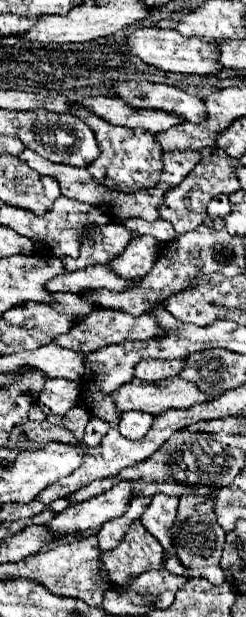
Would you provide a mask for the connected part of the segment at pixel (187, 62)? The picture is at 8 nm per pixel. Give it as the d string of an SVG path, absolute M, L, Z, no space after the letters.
M142 28L132 32L128 38L128 46L134 56L142 58L146 64L152 64L160 70L166 72L176 72L176 74L198 74L198 76L208 76L208 74L218 74L224 66L220 64L220 48L216 40L206 40L206 38L186 38L180 36L176 30L164 30L164 28Z

